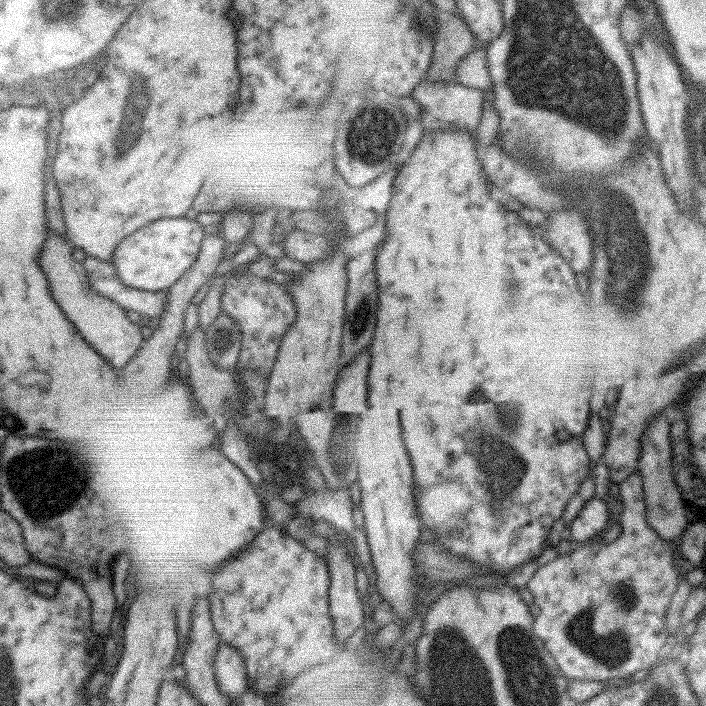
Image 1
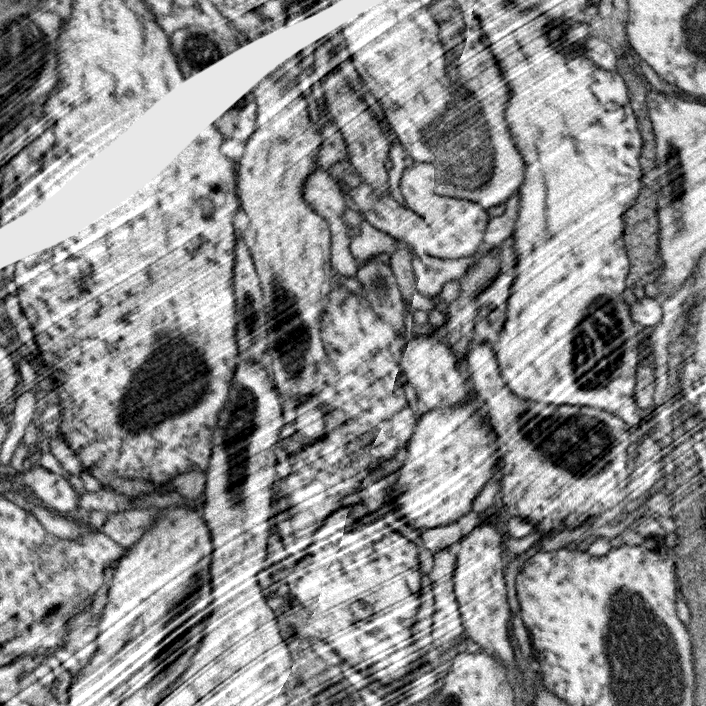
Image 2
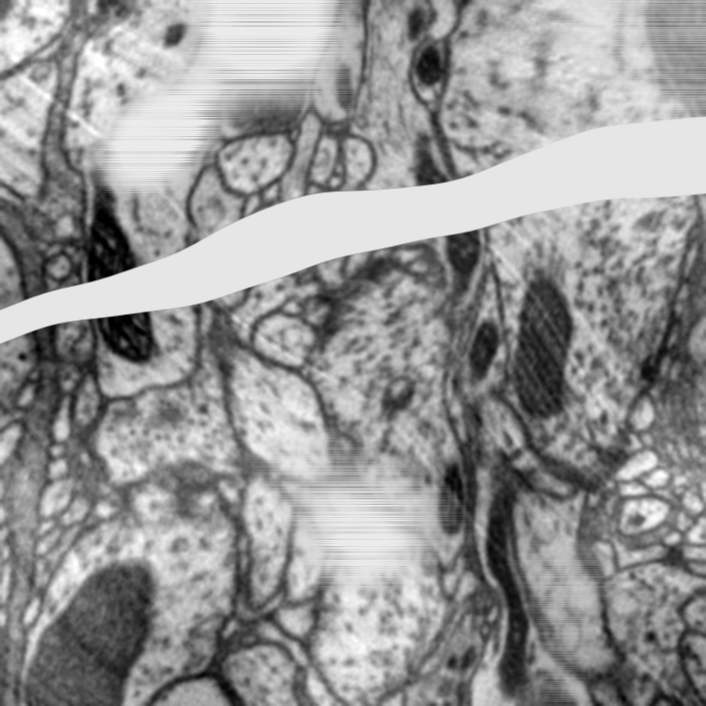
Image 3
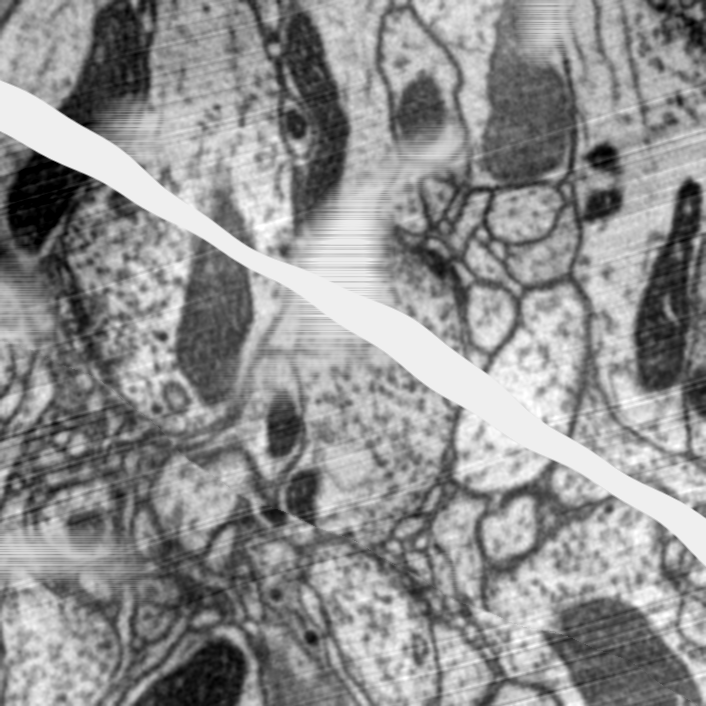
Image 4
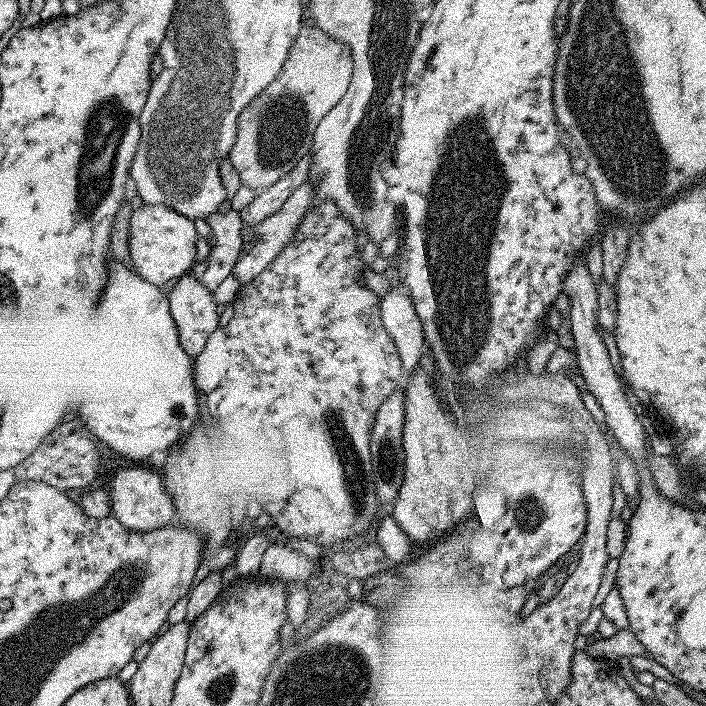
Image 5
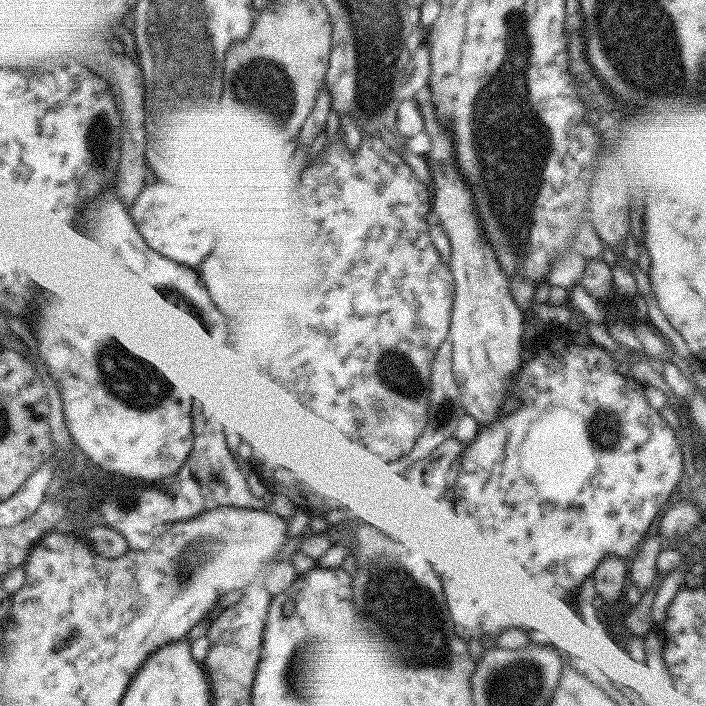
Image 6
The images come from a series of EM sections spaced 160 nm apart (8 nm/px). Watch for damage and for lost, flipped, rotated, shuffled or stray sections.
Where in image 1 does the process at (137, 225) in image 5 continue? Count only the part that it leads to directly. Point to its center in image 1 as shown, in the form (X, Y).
(154, 258)

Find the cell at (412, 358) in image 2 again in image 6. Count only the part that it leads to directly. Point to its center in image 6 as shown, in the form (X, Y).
(225, 275)

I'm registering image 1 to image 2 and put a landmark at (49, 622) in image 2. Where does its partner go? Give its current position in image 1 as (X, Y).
(596, 657)

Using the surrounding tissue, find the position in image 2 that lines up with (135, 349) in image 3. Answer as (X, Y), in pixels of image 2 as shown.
(591, 371)

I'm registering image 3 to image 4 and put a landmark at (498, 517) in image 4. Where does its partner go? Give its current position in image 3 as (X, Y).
(273, 478)

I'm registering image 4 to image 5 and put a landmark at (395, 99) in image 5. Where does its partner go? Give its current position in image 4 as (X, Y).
(293, 103)

